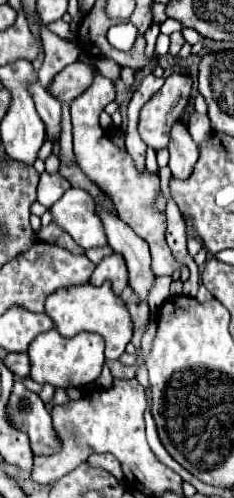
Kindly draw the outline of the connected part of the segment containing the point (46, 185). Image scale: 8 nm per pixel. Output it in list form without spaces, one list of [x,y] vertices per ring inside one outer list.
[[[43,173],[41,181],[39,181],[39,187],[37,187],[37,201],[43,203],[45,207],[51,207],[53,203],[57,203],[61,199],[61,195],[69,187],[71,187],[69,181],[65,181],[59,173],[55,173],[55,175]]]

